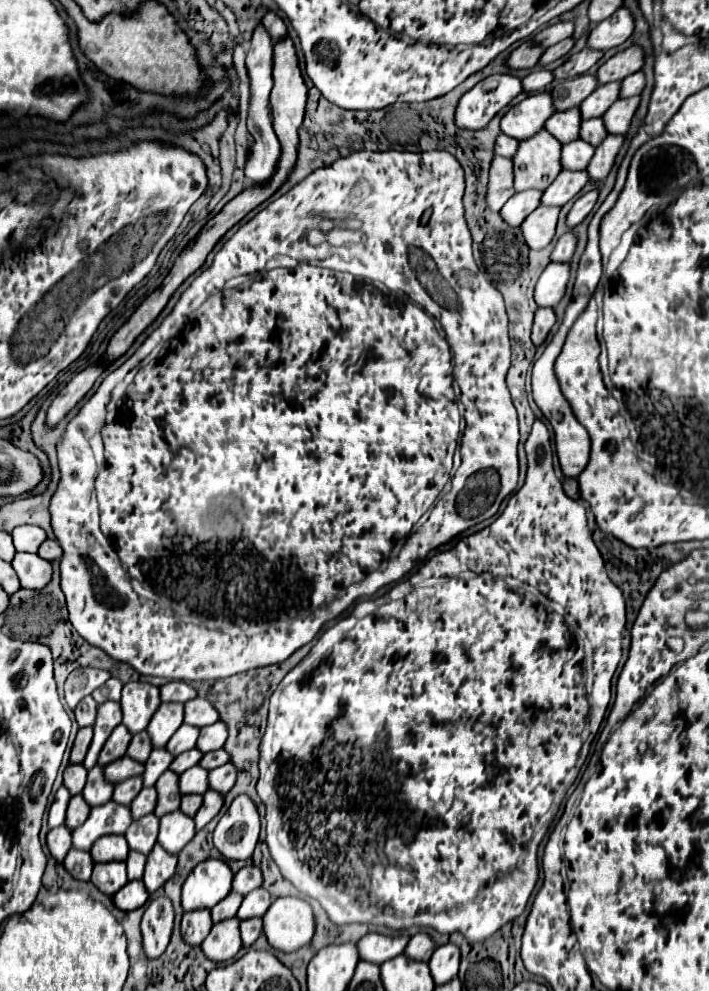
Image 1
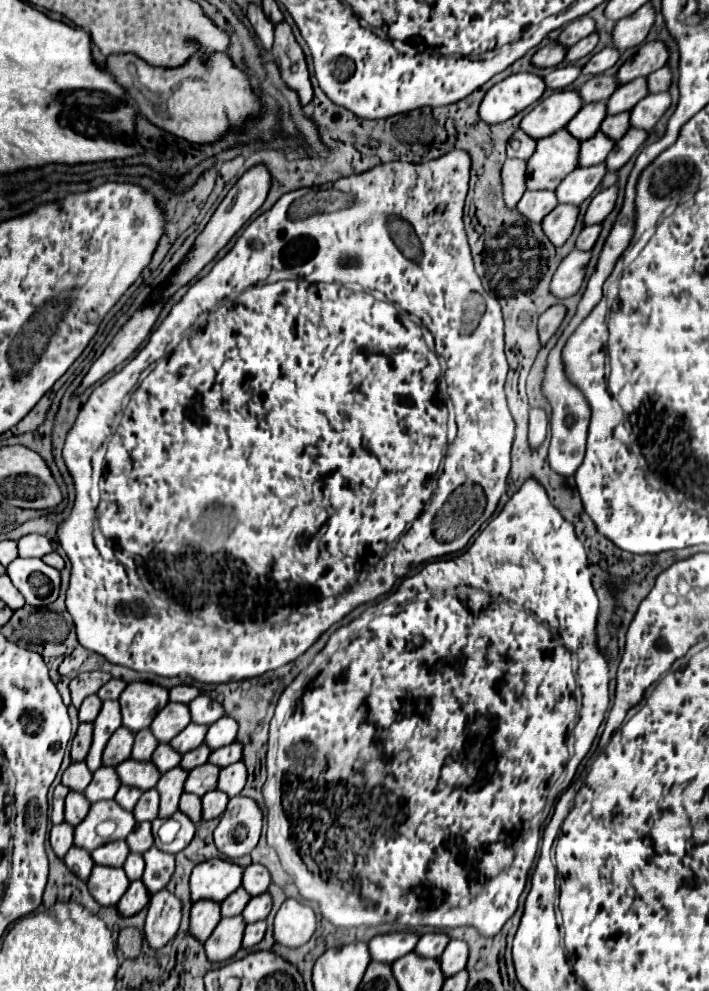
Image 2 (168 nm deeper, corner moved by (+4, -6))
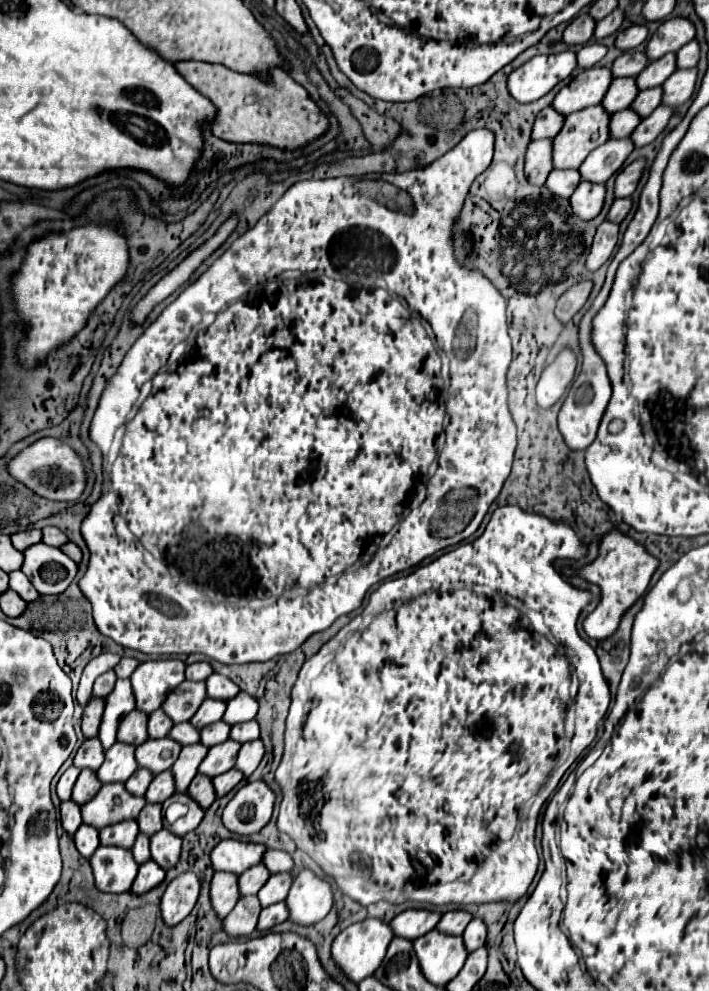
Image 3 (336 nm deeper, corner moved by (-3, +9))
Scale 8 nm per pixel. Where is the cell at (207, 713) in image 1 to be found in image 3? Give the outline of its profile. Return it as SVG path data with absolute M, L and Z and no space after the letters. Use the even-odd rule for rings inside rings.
M213 673L207 679L207 695L209 697L217 697L217 699L223 699L223 701L229 701L237 693L239 693L239 687L229 677L223 677L221 673Z

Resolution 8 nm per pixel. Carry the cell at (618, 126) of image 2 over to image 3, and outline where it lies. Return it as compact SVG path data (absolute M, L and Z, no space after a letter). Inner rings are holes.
M653 87L653 89L645 89L637 95L637 99L633 101L633 109L641 115L647 117L655 107L661 105L661 97L663 97L663 87Z

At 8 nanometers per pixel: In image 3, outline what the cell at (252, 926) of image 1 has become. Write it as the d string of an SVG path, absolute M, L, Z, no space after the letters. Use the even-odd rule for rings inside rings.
M275 903L275 905L269 905L261 911L259 915L259 925L257 929L259 931L269 931L273 925L277 923L283 923L289 919L289 909L287 909L287 903Z

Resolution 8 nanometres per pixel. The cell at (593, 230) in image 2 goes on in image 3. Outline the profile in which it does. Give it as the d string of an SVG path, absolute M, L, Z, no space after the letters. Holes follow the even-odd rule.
M625 197L625 199L615 199L615 203L613 203L613 207L609 209L609 221L611 223L621 223L625 217L627 217L627 213L631 211L631 205L633 205L633 199L631 197Z

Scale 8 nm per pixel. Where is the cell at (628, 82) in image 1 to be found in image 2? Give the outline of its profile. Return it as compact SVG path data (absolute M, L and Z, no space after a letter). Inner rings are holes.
M660 68L660 70L652 72L650 76L646 76L648 92L654 94L654 92L664 92L664 90L668 90L668 86L670 86L670 78L672 78L672 76L670 76L668 68Z

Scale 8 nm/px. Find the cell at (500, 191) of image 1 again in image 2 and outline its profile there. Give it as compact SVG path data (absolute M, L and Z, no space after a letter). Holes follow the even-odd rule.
M506 160L504 168L500 172L502 176L502 194L504 204L508 208L514 208L520 196L524 194L524 180L526 180L526 162L524 160Z

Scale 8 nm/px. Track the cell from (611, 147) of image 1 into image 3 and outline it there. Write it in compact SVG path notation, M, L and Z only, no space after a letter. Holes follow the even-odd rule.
M659 105L649 117L645 117L637 125L637 129L631 133L635 147L645 147L645 145L653 143L665 131L673 111L675 111L675 107L671 107L671 105Z

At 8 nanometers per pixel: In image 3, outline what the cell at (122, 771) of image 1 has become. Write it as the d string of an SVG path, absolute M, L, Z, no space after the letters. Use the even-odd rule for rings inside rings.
M169 737L165 739L147 739L143 745L137 747L135 757L139 767L147 767L151 773L161 773L171 769L181 753L181 745Z

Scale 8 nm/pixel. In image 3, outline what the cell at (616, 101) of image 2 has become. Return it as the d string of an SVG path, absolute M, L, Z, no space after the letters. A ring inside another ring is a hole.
M667 53L665 57L651 61L639 75L637 75L637 87L639 89L651 89L657 87L661 83L665 83L665 79L669 75L673 75L677 71L675 65L675 53Z

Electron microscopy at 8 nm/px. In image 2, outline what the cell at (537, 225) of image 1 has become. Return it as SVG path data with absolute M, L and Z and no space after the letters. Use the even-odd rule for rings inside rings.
M558 204L548 216L542 220L542 232L552 240L552 244L562 246L566 238L572 234L572 228L578 218L578 206L572 204Z

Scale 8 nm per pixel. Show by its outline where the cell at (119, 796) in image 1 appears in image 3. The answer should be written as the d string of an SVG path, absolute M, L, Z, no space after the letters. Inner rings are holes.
M137 769L137 771L131 775L131 779L125 783L125 787L127 787L127 791L129 791L131 795L143 797L145 791L147 791L147 787L149 787L149 783L151 783L151 779L153 779L153 773L151 773L149 769Z

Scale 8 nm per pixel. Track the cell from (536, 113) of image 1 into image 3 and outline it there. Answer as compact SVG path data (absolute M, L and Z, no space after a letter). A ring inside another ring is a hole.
M609 67L585 69L557 93L553 107L559 113L567 115L567 113L597 105L603 101L611 81L613 81L613 73Z

